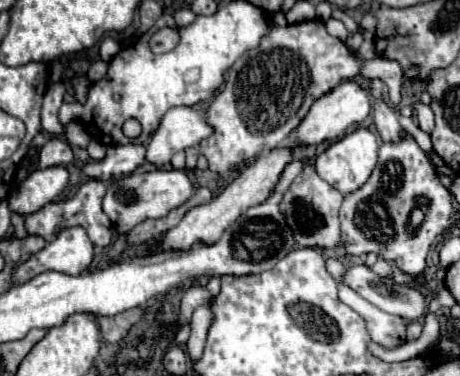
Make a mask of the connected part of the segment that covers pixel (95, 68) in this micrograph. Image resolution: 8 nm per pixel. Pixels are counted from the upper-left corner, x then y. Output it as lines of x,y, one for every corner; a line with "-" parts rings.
97,60
97,62
91,64
91,68
89,68
89,72
87,72
87,80
93,84
93,82
97,82
99,78
103,78
105,74
107,74
107,64
105,64
103,60

